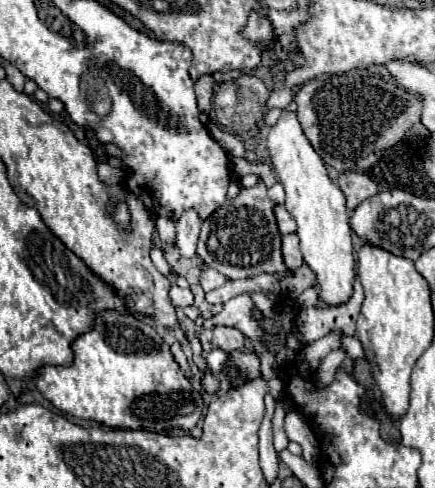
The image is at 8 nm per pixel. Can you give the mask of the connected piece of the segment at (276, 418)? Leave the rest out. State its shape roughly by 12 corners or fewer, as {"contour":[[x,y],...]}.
{"contour":[[277,399],[273,413],[273,443],[283,451],[289,443],[283,429],[281,399]]}

